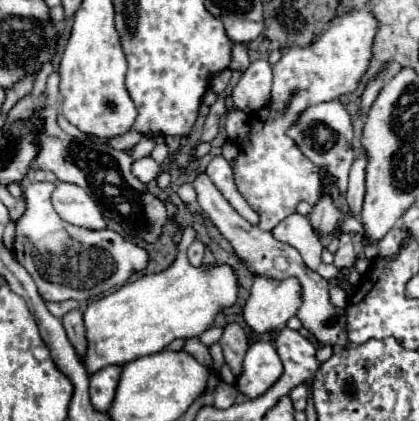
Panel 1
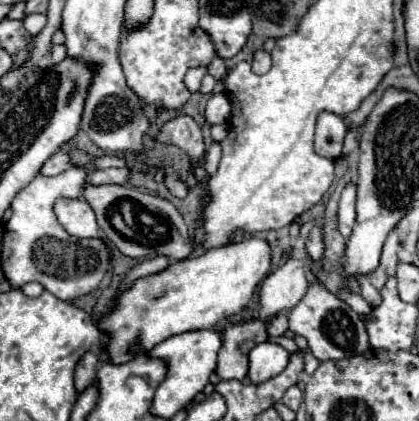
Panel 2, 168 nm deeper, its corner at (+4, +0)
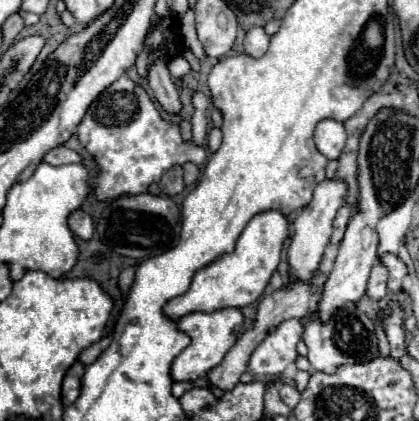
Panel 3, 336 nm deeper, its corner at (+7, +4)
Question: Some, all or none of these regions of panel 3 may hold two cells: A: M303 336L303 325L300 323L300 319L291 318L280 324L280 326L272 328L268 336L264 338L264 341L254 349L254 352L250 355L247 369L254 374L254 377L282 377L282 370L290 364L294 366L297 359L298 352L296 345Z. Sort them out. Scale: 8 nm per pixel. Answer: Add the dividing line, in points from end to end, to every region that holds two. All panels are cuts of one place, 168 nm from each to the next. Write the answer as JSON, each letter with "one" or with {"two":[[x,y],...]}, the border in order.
{"A":"one"}

